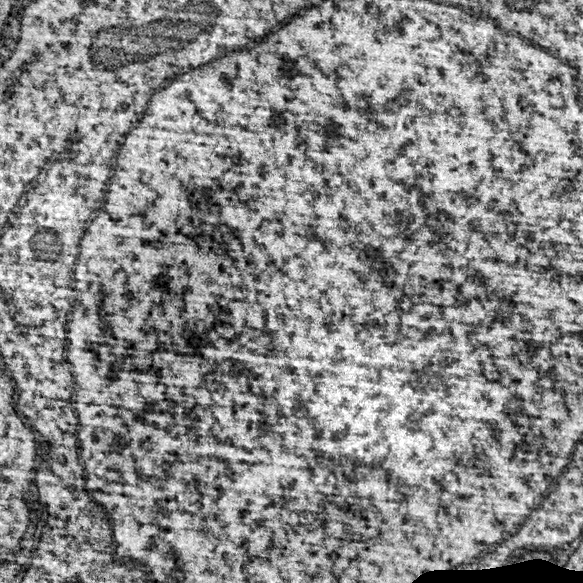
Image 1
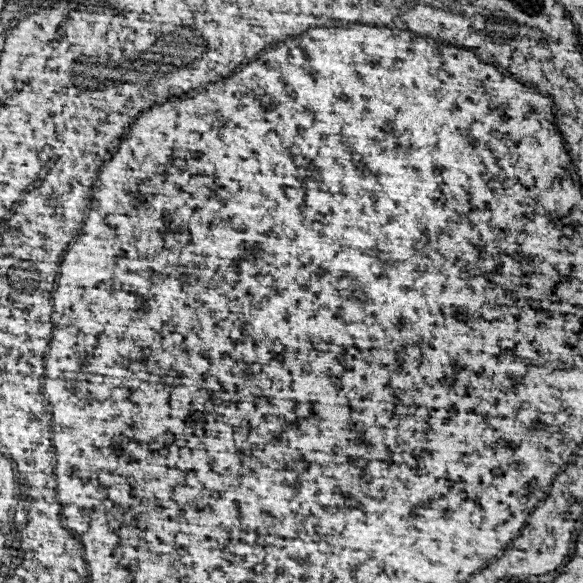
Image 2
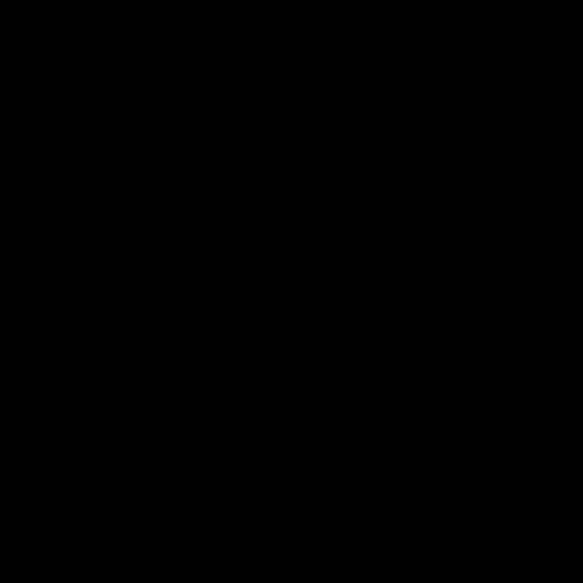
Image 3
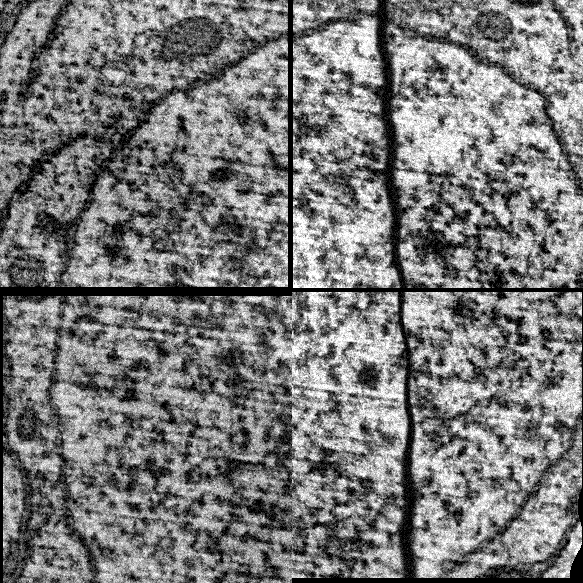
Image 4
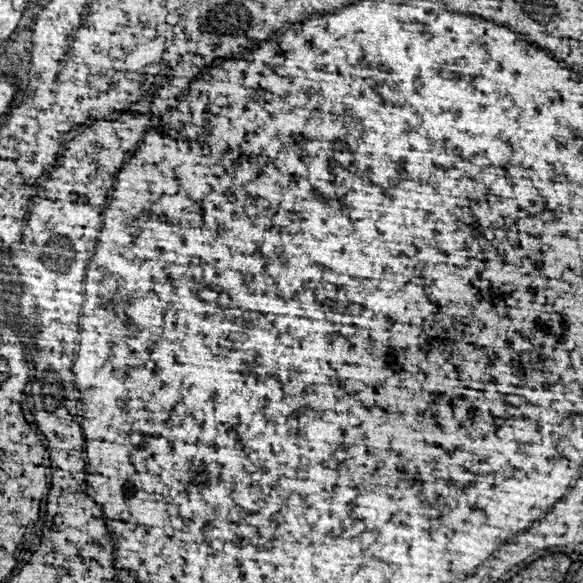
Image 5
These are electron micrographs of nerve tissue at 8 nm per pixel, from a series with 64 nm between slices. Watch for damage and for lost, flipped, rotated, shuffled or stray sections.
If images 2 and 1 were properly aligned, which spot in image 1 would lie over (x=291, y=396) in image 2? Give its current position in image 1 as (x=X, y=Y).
(x=315, y=364)

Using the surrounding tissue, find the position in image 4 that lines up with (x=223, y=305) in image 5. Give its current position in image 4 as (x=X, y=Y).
(x=207, y=332)

